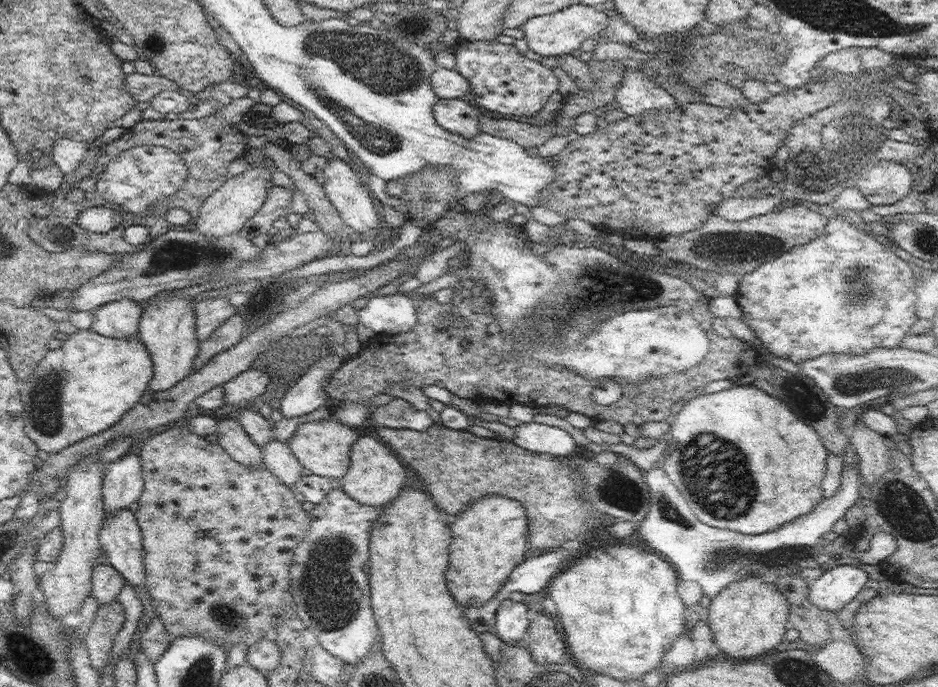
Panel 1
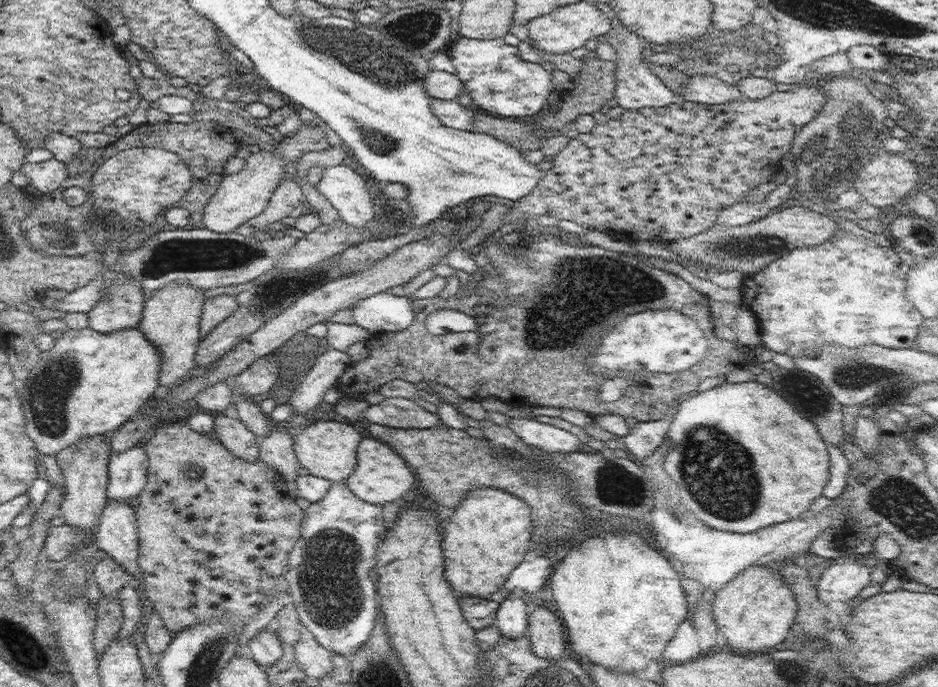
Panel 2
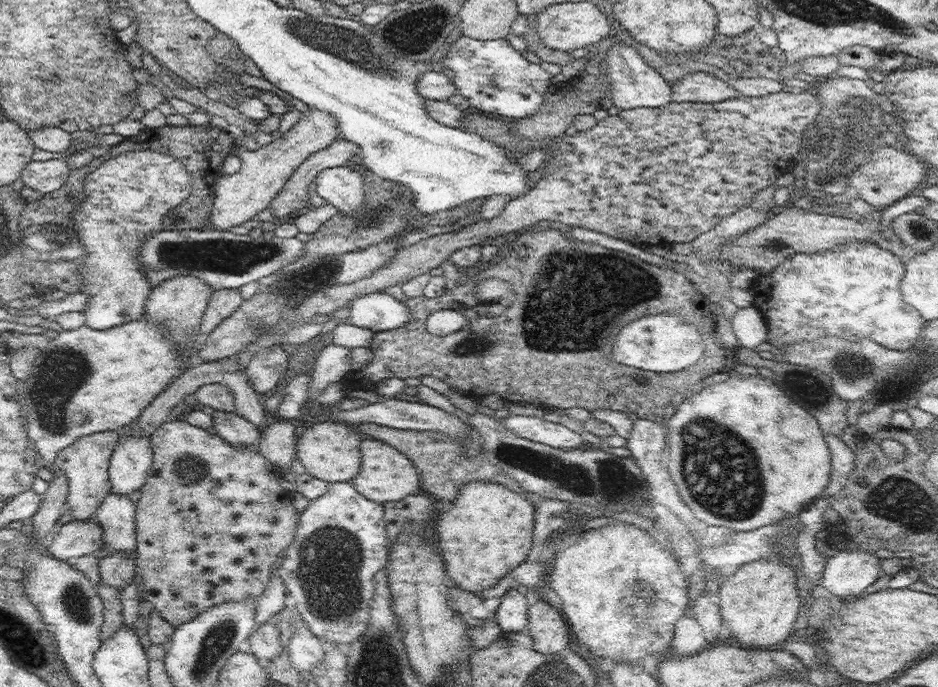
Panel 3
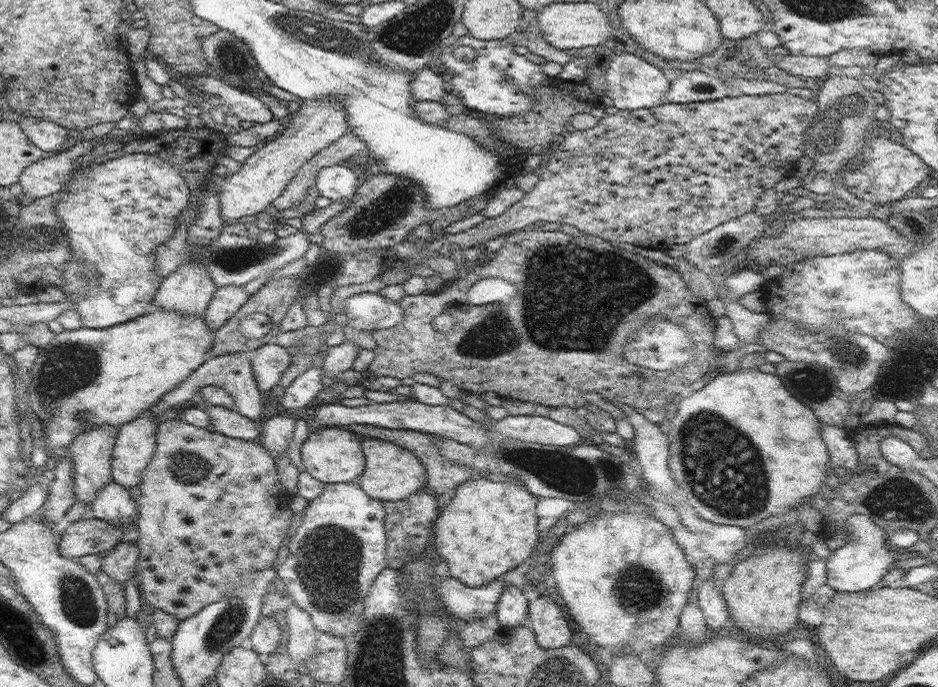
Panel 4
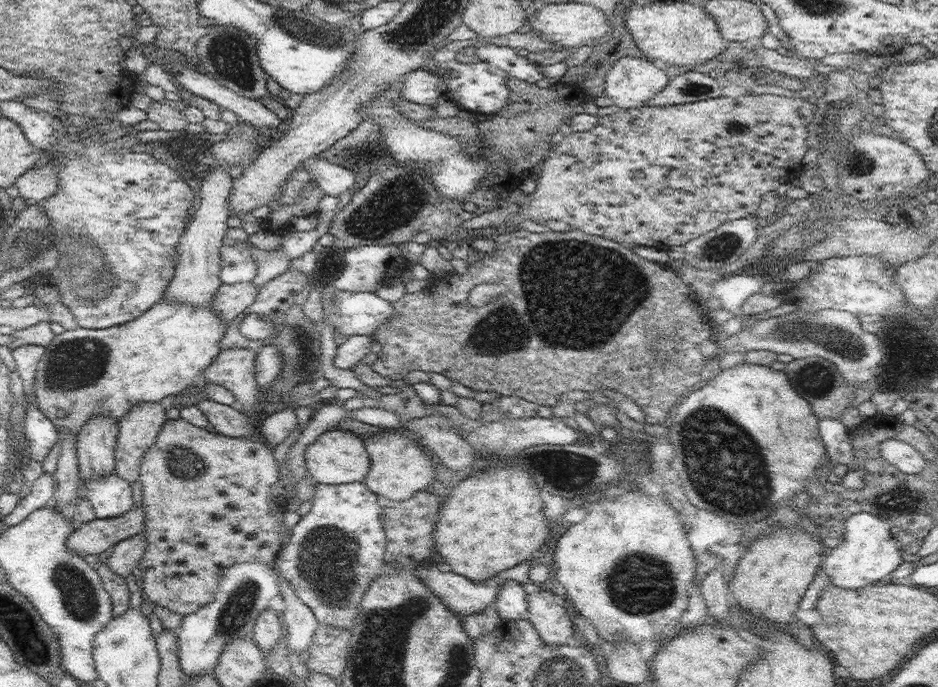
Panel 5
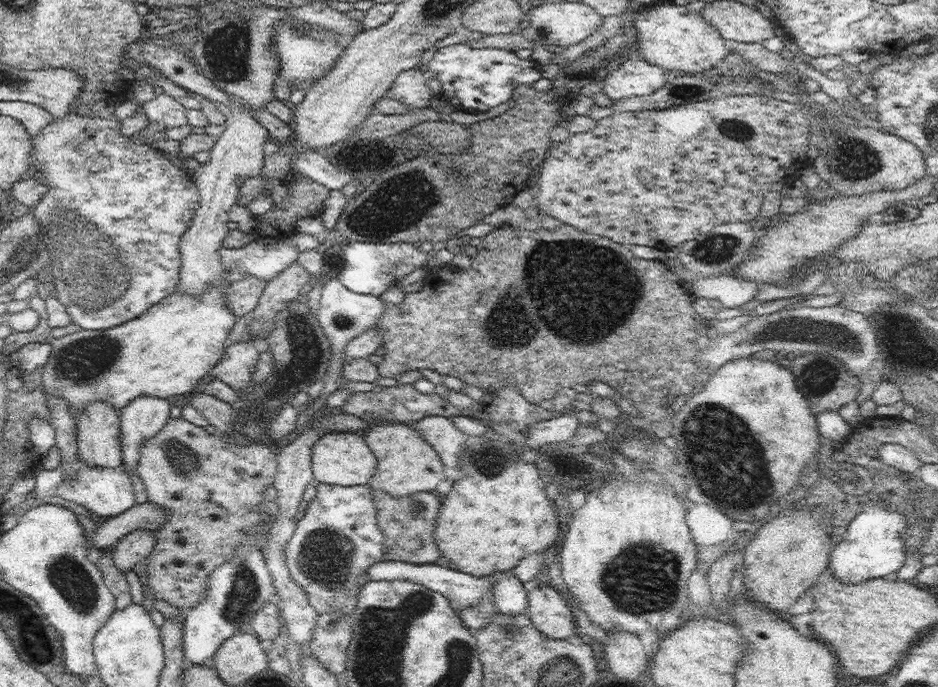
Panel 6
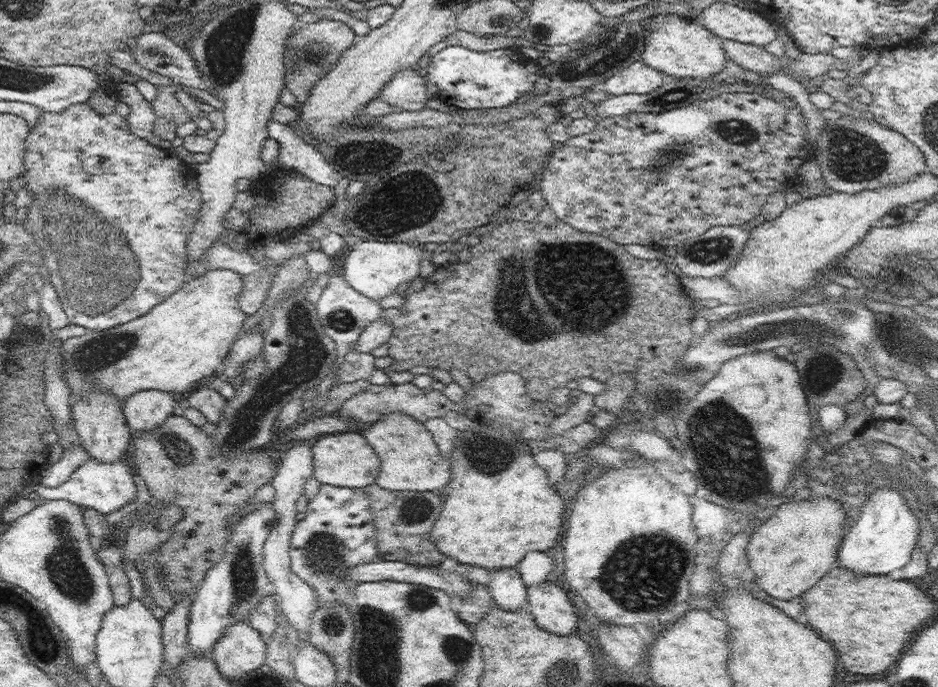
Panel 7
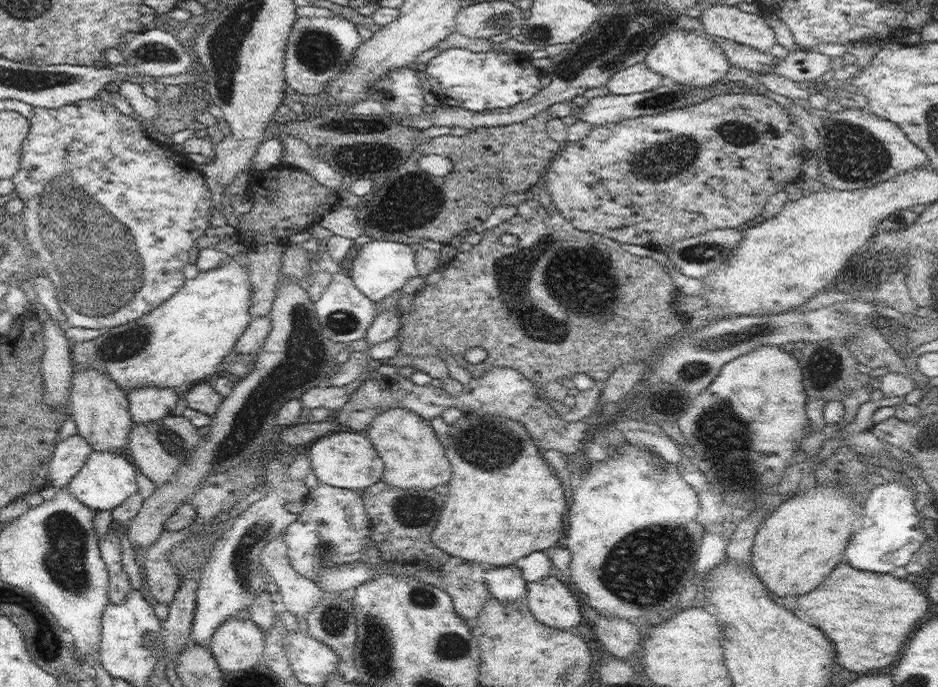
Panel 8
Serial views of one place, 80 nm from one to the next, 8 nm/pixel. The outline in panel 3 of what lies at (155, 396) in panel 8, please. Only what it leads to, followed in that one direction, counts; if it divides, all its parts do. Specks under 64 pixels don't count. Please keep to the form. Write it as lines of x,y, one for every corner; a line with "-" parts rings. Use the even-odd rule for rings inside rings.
124,435
115,446
109,462
111,491
137,495
154,463
153,446
148,435

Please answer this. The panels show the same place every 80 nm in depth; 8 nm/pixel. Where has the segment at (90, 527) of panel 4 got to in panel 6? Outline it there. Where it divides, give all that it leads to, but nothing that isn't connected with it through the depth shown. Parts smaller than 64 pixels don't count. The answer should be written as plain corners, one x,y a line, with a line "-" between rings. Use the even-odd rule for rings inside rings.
146,501
110,517
102,524
98,523
98,530
92,534
93,537
86,535
87,544
100,550
110,550
129,532
136,529
158,531
166,521
167,510
162,505

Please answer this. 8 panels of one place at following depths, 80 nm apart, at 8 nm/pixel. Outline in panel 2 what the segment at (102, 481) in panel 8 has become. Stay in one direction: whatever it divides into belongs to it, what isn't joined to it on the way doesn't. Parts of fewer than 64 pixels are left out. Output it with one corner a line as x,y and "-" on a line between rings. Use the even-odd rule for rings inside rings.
108,501
101,512
94,546
121,564
133,577
140,576
137,516
129,501

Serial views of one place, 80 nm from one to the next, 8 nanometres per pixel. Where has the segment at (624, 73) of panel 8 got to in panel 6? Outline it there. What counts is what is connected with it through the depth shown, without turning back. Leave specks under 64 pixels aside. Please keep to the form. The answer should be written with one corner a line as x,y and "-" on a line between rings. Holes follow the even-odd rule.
641,57
630,58
605,79
603,92
617,101
629,96
656,92
669,76
664,69
646,62

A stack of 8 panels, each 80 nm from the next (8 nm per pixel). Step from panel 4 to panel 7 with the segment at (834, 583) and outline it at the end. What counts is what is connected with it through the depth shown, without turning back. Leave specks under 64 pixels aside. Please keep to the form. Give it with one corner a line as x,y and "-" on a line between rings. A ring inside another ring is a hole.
884,487
867,492
862,509
854,524
846,530
838,551
838,566
855,575
889,575
910,562
910,554
916,548
919,520
908,507
900,489

